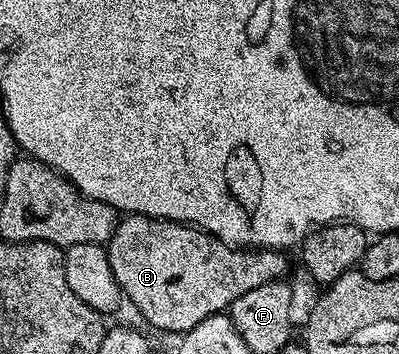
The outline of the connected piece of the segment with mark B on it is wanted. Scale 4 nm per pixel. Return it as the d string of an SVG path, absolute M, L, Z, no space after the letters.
M132 215L120 218L111 240L105 244L109 265L113 265L113 277L123 290L126 302L139 310L139 315L151 327L159 331L182 333L193 329L205 317L226 312L237 297L257 289L257 285L282 280L287 271L286 254L266 249L240 249L222 243L207 231L175 223L172 219L154 219L148 215Z

